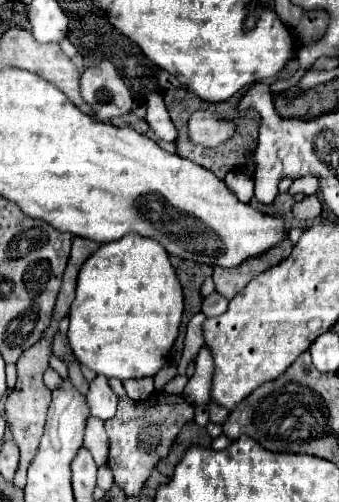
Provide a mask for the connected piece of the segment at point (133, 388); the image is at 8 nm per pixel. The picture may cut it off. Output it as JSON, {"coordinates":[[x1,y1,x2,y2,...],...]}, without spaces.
{"coordinates":[[143,378,143,380,125,380,123,382,125,390,127,390,127,396,133,398,133,400,147,400,155,386,153,386,153,378]]}

